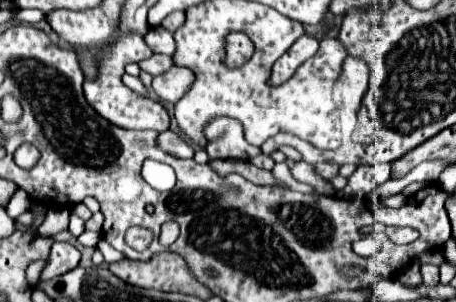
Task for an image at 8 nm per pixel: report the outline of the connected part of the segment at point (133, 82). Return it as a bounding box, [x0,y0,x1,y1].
[123,75,148,97]

